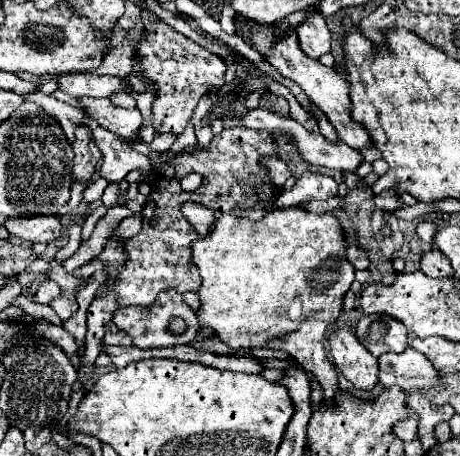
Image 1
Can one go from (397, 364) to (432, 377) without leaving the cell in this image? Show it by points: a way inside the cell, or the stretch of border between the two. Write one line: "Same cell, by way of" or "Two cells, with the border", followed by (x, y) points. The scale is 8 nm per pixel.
Same cell, by way of (414, 368)

